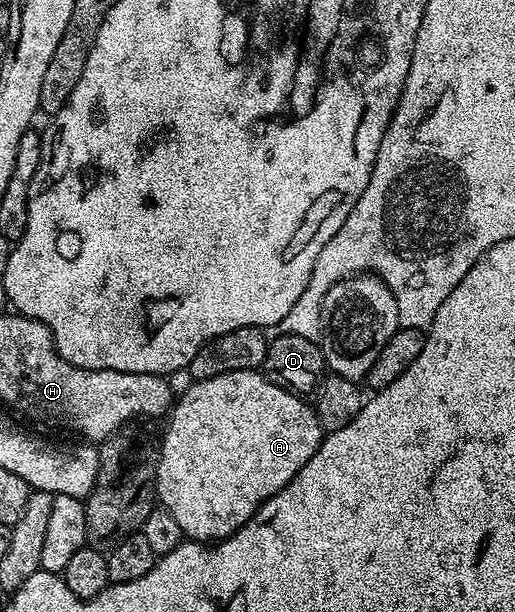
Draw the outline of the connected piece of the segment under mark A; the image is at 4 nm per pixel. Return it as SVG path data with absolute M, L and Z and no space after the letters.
M254 369L249 371L229 371L225 375L213 375L213 379L191 383L191 386L180 397L178 394L177 400L166 418L166 421L168 420L167 434L164 435L163 441L161 437L161 444L158 446L159 464L155 467L155 491L158 504L167 509L169 515L173 515L173 519L177 519L177 527L181 527L184 538L200 543L218 543L224 537L230 537L269 498L277 495L277 491L284 489L295 478L297 471L301 471L301 467L305 467L305 463L309 463L309 459L313 459L313 455L319 449L325 434L319 426L319 420L314 408L308 402L306 405L303 401L306 400L300 394L293 393L289 389L282 389L281 386L273 384L262 372Z

